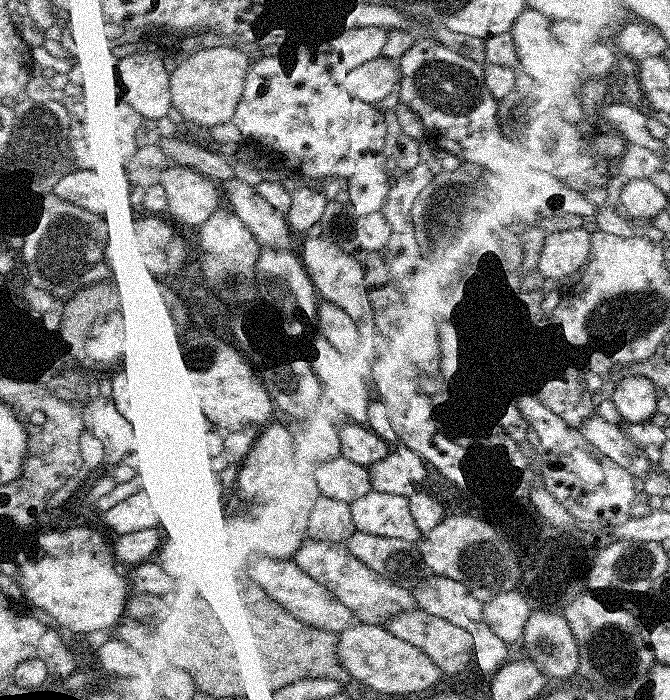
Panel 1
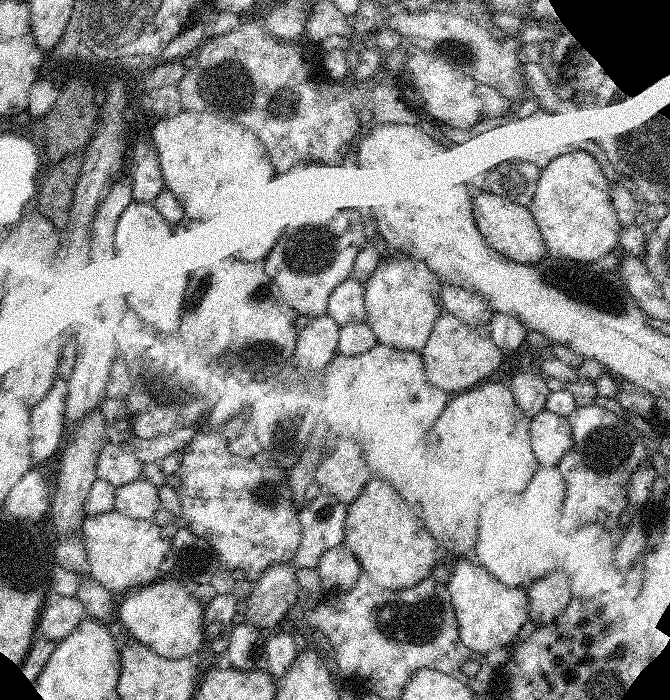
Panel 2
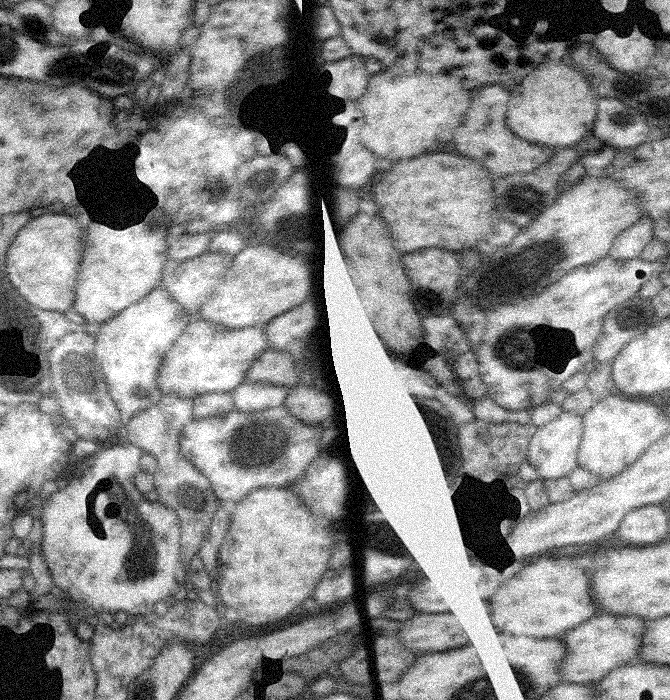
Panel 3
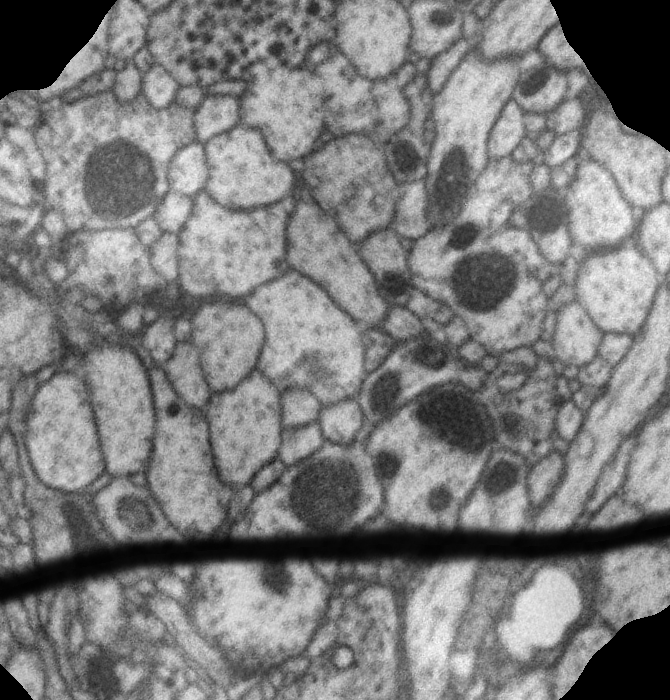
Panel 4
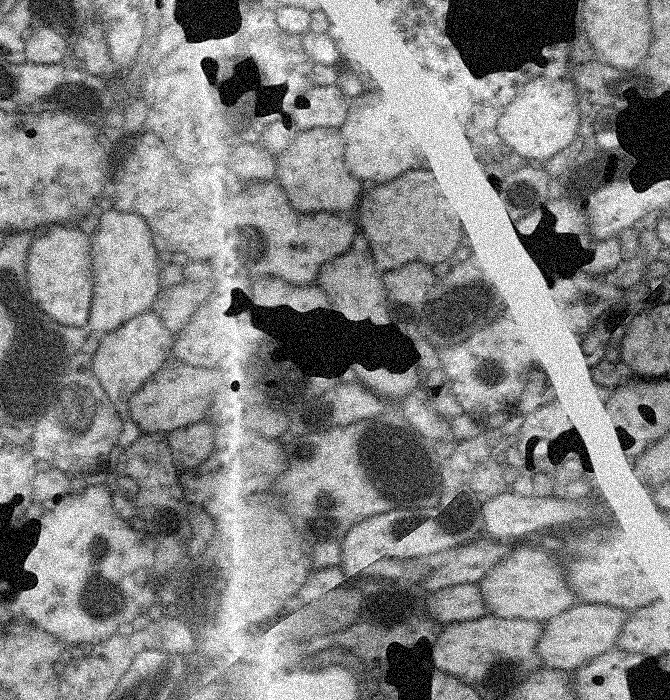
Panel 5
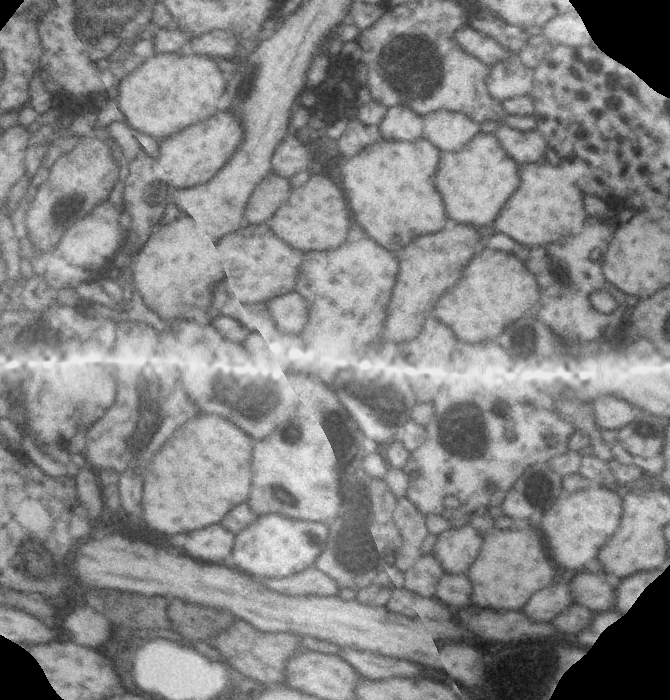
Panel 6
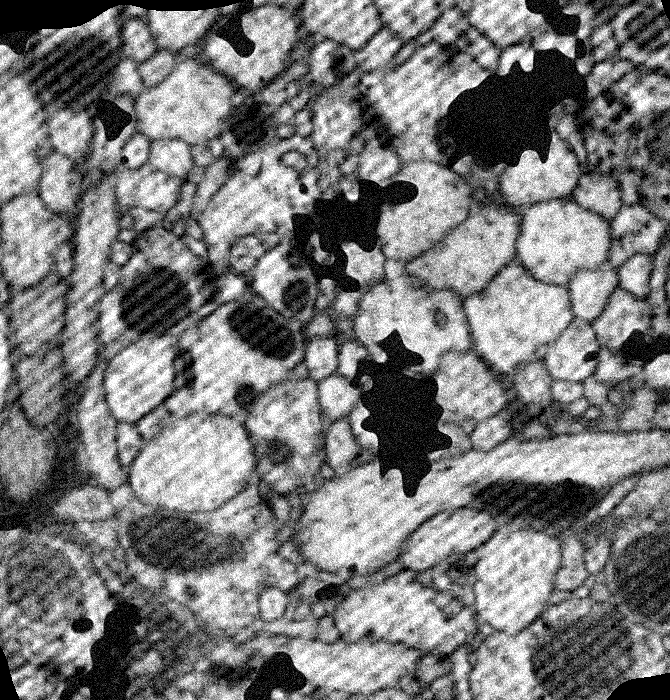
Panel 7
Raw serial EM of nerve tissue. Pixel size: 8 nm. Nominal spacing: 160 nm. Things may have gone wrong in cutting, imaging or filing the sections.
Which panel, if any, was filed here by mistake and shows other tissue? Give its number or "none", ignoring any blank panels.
1

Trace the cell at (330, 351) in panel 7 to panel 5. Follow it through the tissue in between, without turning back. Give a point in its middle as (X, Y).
(272, 424)

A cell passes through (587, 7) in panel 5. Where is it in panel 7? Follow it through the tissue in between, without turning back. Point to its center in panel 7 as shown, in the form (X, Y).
(508, 10)

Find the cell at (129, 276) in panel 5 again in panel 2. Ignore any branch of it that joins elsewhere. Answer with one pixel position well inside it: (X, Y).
(509, 229)

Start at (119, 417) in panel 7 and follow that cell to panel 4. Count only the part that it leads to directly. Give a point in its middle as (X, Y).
(491, 522)

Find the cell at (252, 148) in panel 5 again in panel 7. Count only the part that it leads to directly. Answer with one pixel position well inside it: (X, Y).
(572, 358)

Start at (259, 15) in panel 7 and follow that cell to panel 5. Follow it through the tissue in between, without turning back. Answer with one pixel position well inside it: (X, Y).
(656, 343)

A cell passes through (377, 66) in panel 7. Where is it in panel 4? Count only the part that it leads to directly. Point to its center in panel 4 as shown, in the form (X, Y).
(510, 128)

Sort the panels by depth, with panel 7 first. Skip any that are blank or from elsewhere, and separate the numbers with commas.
7, 2, 6, 4, 3, 5

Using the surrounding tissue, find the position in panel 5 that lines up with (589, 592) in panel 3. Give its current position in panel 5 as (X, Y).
(592, 576)

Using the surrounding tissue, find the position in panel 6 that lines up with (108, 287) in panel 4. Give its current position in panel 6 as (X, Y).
(317, 96)

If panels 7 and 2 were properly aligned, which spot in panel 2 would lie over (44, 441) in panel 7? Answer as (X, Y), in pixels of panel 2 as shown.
(76, 152)

